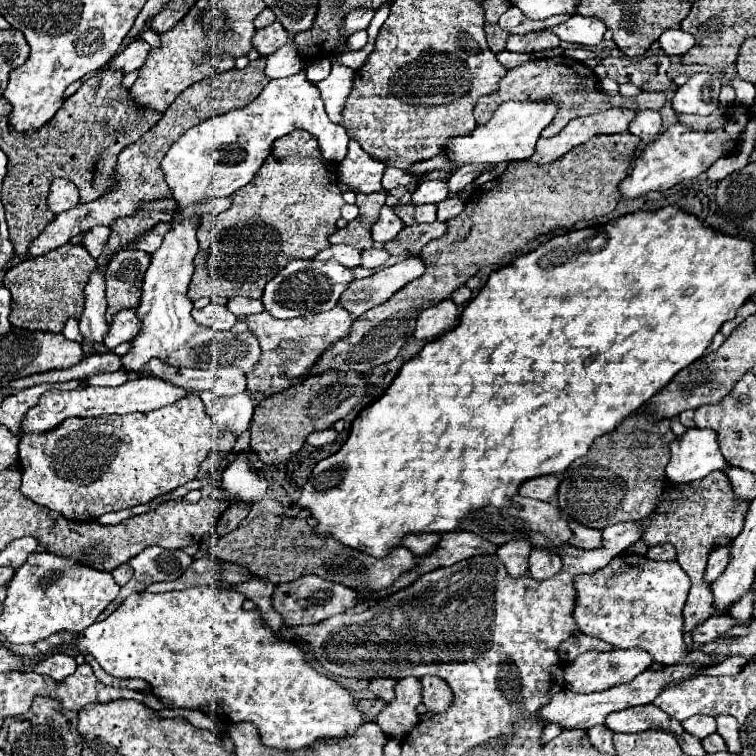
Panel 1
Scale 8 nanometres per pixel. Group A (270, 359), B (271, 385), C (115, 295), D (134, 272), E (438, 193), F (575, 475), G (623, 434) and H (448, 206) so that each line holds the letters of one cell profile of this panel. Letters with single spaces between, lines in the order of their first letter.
A B
C D
E
F G
H

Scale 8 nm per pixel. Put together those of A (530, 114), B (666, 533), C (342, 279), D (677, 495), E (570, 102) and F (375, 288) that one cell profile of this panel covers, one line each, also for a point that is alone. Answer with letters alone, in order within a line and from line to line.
A
B D
C
E
F

